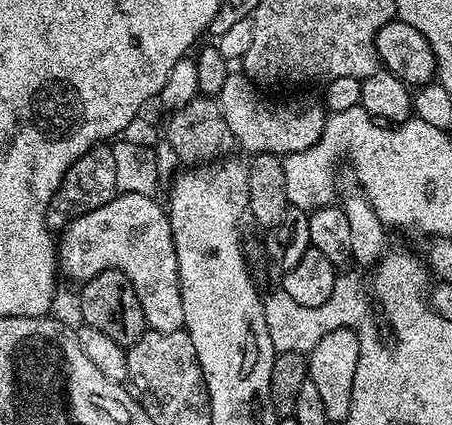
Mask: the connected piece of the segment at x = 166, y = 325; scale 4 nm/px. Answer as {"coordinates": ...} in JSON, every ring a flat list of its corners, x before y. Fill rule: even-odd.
{"coordinates":[[123,193,98,210,72,220,58,236,58,268,72,280,83,282,94,278,107,268,119,268,128,275,134,286,138,302,142,306,144,323,153,332,178,332,184,328,182,290,180,289,180,267,176,247,172,241,172,227,168,213,151,195]]}

